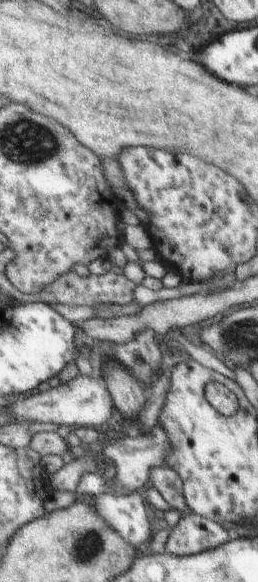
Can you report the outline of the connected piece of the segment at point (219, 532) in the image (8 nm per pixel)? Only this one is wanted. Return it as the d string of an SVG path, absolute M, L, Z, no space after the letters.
M190 513L171 531L166 552L179 557L197 555L229 543L230 538L230 532L219 522Z

